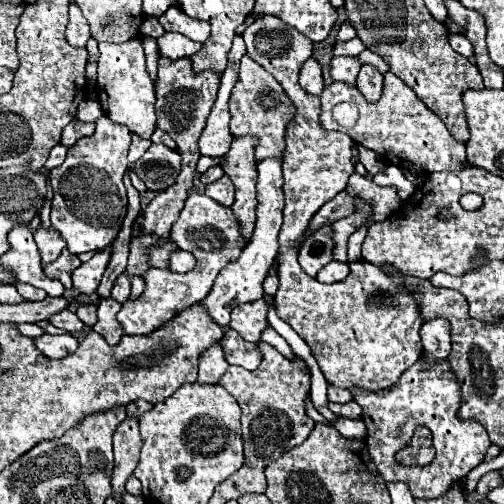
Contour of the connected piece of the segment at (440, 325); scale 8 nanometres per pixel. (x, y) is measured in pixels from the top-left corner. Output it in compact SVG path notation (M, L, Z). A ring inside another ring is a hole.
M432 318L424 322L420 336L424 346L422 358L446 358L450 354L450 322L446 318Z

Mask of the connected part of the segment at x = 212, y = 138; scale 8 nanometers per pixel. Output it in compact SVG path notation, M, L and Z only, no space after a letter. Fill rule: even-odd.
M242 36L234 38L234 46L228 56L228 68L220 78L220 88L218 88L218 98L212 106L212 112L208 116L206 128L200 136L200 154L210 156L210 158L222 158L232 144L232 134L230 134L230 112L228 112L228 100L230 92L238 80L238 68L240 68L240 58L246 52Z

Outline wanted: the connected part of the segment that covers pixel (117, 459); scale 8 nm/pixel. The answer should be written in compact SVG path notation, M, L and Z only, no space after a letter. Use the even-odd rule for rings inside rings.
M138 418L122 420L114 432L112 488L114 488L114 498L118 502L122 502L120 496L126 492L124 482L134 472L140 460L140 448L142 448L142 438L140 438L140 428L138 428Z

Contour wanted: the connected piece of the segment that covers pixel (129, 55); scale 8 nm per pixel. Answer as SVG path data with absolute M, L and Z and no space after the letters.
M132 40L124 44L100 44L98 58L98 96L104 114L116 122L128 126L130 132L140 138L150 138L156 130L156 94L154 84L146 72L146 58L142 50L142 40Z

